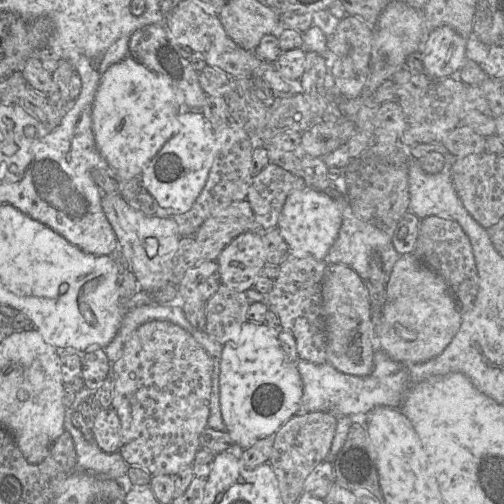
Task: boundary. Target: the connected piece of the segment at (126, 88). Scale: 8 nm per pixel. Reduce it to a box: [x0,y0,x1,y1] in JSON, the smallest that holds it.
[92,55,190,179]

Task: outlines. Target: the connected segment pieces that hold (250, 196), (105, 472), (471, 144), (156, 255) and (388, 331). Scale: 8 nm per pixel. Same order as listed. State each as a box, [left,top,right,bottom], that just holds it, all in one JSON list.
[[246,162,306,232],[64,386,129,488],[441,125,486,159],[101,194,181,292],[378,254,461,363]]

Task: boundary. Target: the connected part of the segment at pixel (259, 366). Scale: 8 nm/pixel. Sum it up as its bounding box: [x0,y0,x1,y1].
[219,321,303,449]

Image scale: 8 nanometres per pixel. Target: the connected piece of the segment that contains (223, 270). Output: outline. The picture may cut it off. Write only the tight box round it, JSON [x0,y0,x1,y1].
[216,233,266,292]

